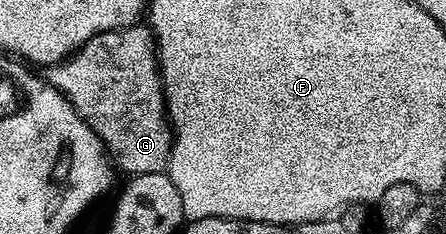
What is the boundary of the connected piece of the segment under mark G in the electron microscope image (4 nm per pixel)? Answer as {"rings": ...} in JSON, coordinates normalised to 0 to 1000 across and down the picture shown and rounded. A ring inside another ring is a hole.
{"rings":[[[325,98],[294,103],[289,120],[262,120],[206,158],[164,239],[148,244],[132,274],[110,278],[99,338],[148,406],[177,504],[217,573],[262,731],[267,718],[298,756],[359,735],[379,705],[390,568],[372,487],[372,410],[363,393],[363,312],[354,299],[345,141]]]}

